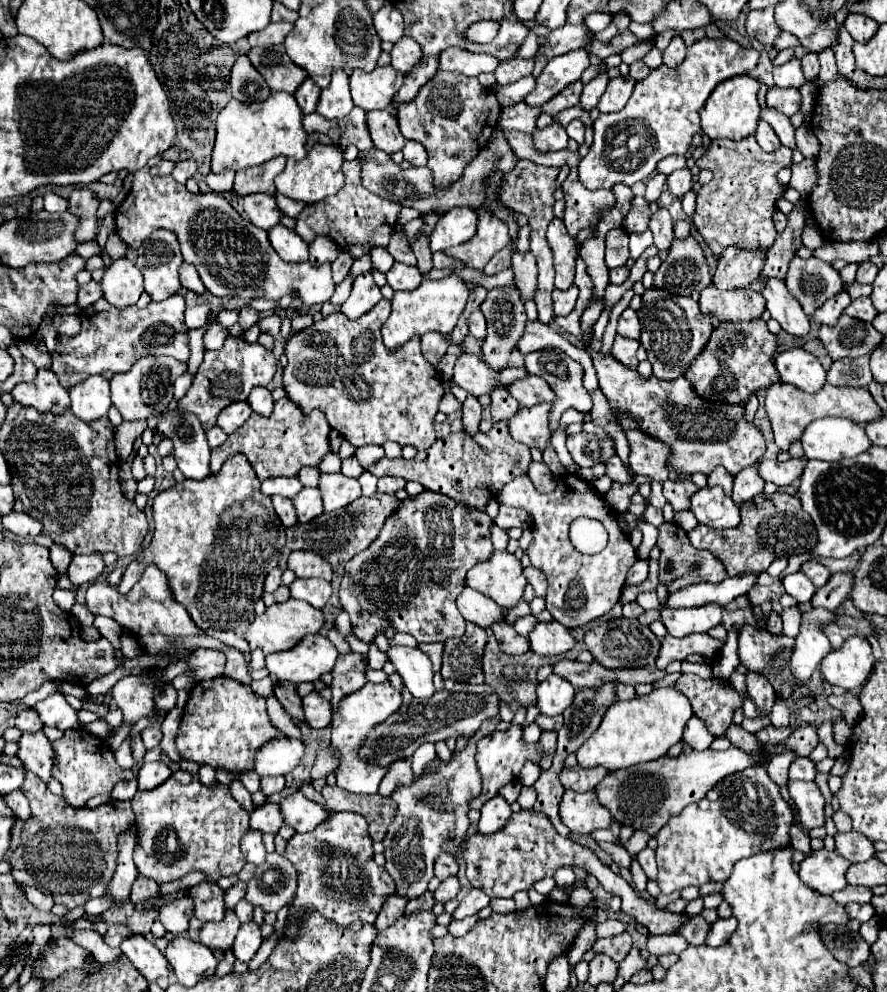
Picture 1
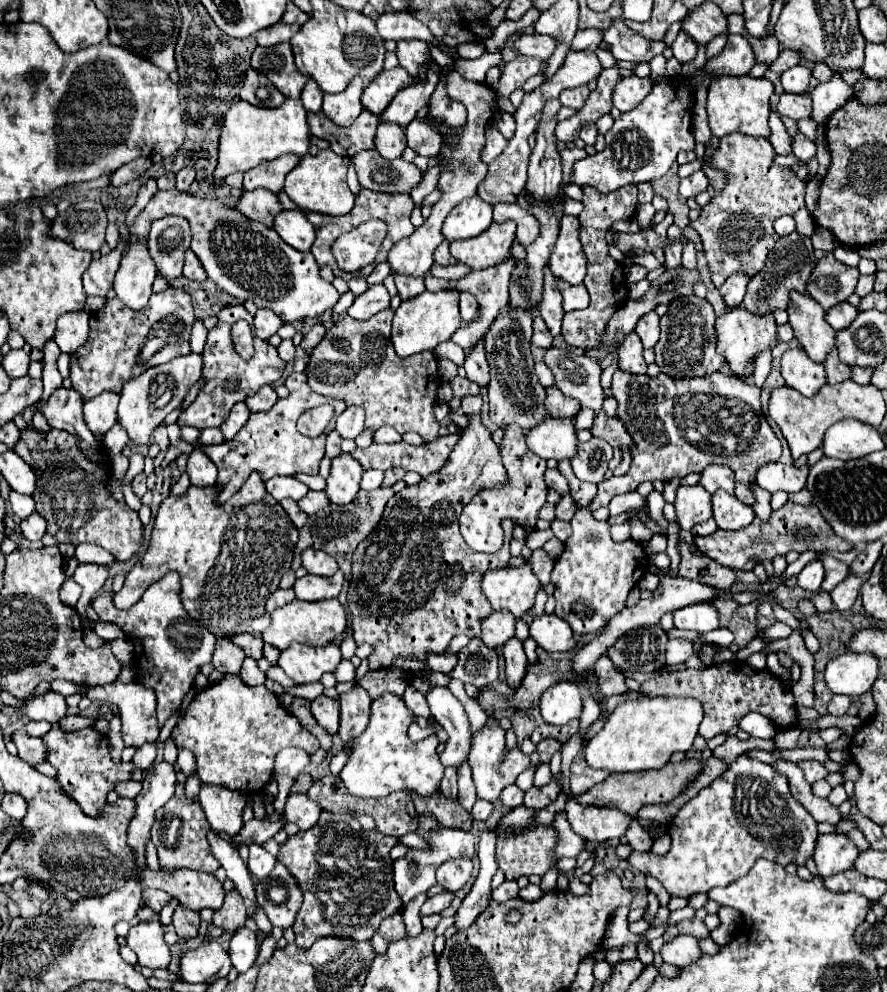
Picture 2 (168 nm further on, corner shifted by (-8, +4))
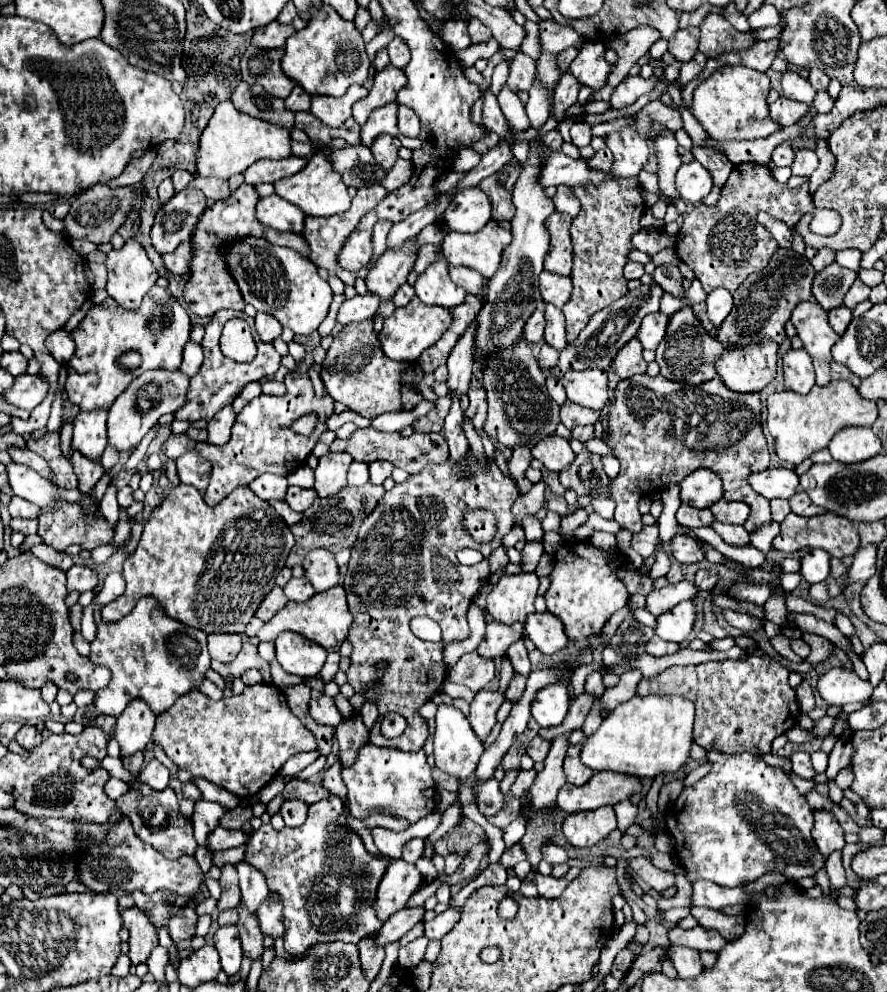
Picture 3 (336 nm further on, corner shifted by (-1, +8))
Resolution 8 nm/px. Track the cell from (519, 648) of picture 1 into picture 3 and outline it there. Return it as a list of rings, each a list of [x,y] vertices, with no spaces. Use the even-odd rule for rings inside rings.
[[[515,674],[515,676],[511,678],[511,684],[509,684],[507,692],[505,692],[505,700],[513,702],[513,704],[517,704],[517,702],[521,700],[523,692],[525,692],[525,682],[527,682],[527,676]]]

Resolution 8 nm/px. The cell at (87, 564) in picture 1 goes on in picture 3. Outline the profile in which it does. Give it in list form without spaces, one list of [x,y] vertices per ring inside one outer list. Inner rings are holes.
[[[75,564],[65,574],[67,574],[67,590],[69,592],[81,594],[81,592],[87,592],[87,590],[95,590],[95,586],[97,586],[97,572],[89,566]]]

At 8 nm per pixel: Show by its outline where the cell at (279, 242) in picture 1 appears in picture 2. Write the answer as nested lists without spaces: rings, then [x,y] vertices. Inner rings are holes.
[[[282,210],[272,228],[288,246],[300,252],[310,252],[316,238],[312,224],[306,220],[306,212],[302,210]]]

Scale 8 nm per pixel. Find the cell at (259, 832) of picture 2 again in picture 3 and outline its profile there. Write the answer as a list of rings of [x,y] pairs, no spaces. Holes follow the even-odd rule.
[[[217,826],[209,838],[207,838],[207,848],[211,852],[217,850],[225,850],[225,848],[233,848],[233,846],[241,846],[249,840],[249,834],[245,834],[243,830],[225,830],[221,826]]]

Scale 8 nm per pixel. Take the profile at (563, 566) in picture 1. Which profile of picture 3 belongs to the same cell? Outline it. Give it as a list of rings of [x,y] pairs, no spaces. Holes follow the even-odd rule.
[[[571,542],[565,548],[559,548],[555,554],[555,568],[551,572],[551,586],[545,592],[547,612],[557,616],[569,640],[587,640],[593,634],[599,634],[605,622],[613,616],[615,610],[623,608],[629,600],[629,592],[623,582],[617,578],[617,570],[623,560],[617,554],[607,554],[597,550],[589,542]]]

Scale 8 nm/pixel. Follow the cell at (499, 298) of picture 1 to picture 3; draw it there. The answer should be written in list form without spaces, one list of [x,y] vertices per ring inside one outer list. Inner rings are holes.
[[[521,338],[509,352],[493,356],[485,372],[481,372],[481,382],[489,398],[489,414],[485,422],[485,432],[507,448],[515,446],[535,446],[547,436],[555,434],[559,424],[559,404],[549,396],[545,386],[545,372],[539,368],[531,354],[531,348]]]

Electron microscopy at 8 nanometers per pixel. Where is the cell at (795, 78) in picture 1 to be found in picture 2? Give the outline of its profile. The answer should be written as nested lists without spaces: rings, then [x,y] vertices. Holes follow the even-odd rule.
[[[798,64],[798,66],[782,72],[782,88],[792,94],[804,94],[808,90],[810,76],[812,76],[810,68]]]

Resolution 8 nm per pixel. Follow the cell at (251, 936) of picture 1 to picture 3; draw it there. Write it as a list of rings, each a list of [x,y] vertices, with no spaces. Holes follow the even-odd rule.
[[[237,926],[219,928],[215,932],[213,940],[215,940],[215,948],[217,948],[219,958],[221,958],[223,972],[227,976],[237,974],[239,968],[241,968],[241,960],[243,960],[243,950],[241,950],[241,940],[239,940]]]

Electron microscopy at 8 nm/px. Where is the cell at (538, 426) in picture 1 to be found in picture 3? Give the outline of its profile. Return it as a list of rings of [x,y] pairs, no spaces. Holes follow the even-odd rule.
[[[551,436],[549,440],[541,440],[541,444],[535,444],[531,448],[531,454],[539,462],[543,462],[543,466],[549,472],[561,472],[575,460],[569,440],[559,438],[559,436]]]

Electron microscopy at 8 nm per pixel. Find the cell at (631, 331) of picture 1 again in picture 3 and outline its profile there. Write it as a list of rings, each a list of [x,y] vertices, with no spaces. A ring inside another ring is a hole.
[[[661,312],[645,316],[645,320],[643,320],[641,328],[639,328],[639,334],[637,334],[643,348],[655,350],[659,346],[659,342],[665,338],[665,330],[669,326],[669,320],[671,320],[671,316],[661,314]]]

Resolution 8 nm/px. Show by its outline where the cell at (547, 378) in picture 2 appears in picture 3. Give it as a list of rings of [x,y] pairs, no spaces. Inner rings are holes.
[[[547,376],[547,390],[549,390],[549,394],[551,394],[557,402],[561,402],[561,404],[565,404],[565,402],[567,402],[565,388],[563,388],[563,384],[561,384],[557,378]]]

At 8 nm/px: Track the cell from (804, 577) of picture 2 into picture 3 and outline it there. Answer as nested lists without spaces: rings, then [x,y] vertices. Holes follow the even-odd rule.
[[[809,548],[801,560],[801,576],[809,584],[817,584],[829,578],[829,552],[821,548]]]

